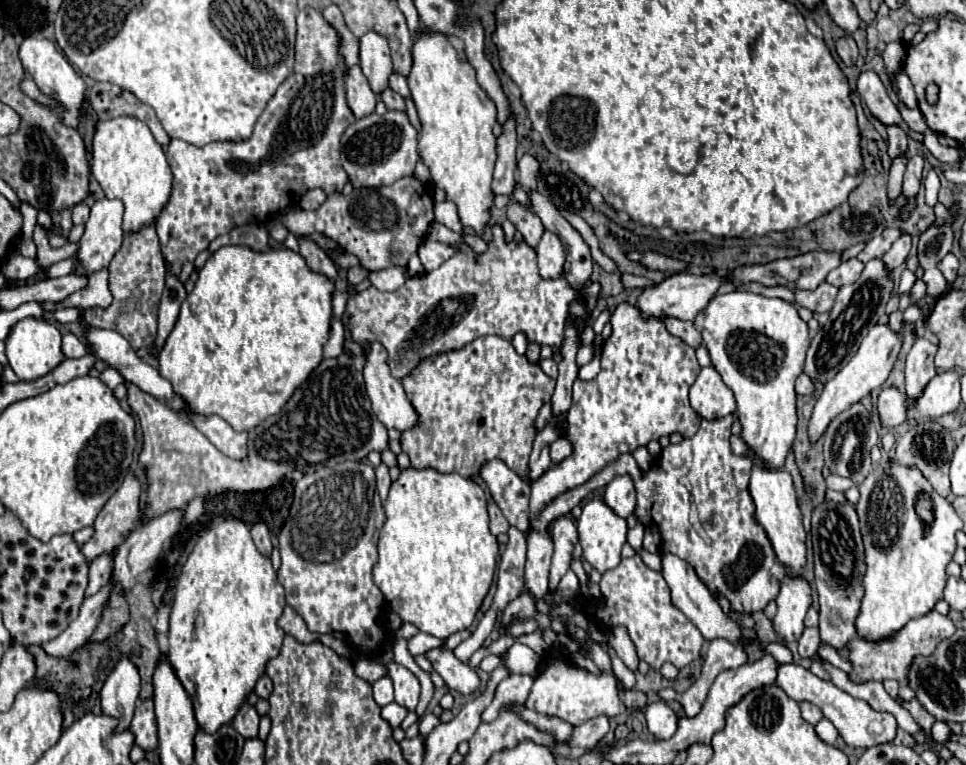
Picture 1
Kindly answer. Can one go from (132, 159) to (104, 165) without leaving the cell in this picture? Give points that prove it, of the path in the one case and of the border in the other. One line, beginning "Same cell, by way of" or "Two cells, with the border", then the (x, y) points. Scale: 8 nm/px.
Same cell, by way of (118, 164)

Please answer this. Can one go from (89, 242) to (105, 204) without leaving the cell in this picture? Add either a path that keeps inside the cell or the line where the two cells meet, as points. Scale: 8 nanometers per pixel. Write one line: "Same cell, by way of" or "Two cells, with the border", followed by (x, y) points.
Same cell, by way of (94, 233)

